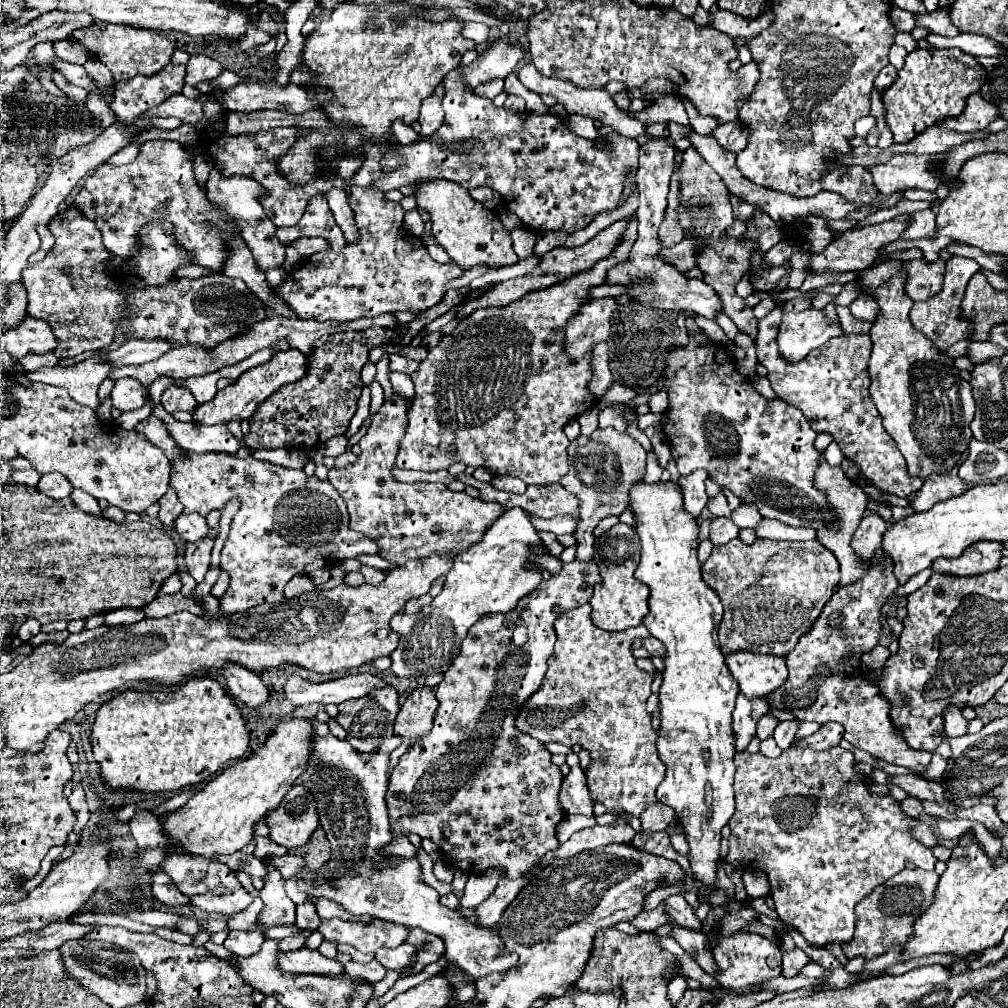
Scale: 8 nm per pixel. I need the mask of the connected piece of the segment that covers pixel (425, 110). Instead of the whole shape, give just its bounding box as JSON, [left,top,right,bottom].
[420,85,444,137]

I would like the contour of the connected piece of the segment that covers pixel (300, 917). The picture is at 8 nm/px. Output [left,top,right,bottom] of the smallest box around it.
[296,903,320,931]

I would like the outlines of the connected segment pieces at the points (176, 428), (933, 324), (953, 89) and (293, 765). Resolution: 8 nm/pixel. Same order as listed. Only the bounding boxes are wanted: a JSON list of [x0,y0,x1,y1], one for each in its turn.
[[154,405,240,453],[910,255,980,349],[882,49,986,143],[162,719,316,857]]

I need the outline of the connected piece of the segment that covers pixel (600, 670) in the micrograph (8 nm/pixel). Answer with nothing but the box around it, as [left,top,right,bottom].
[518,603,664,815]

